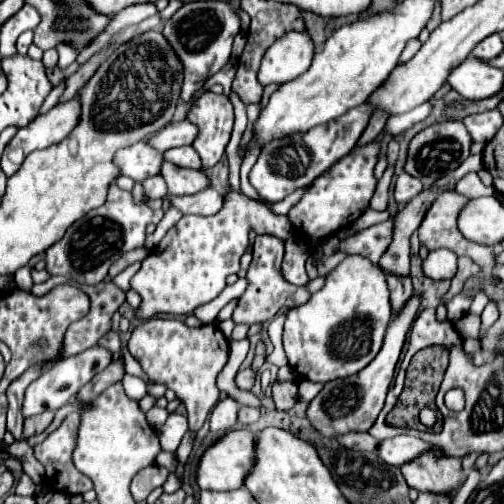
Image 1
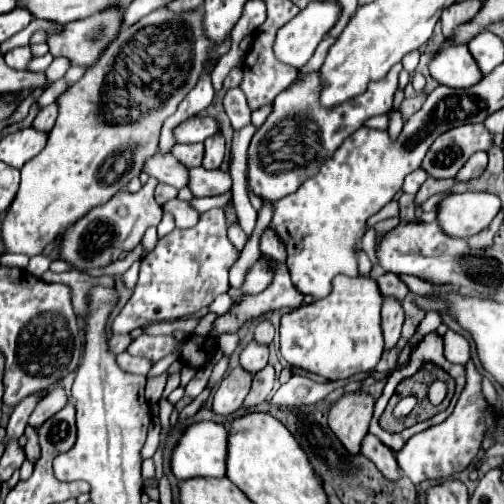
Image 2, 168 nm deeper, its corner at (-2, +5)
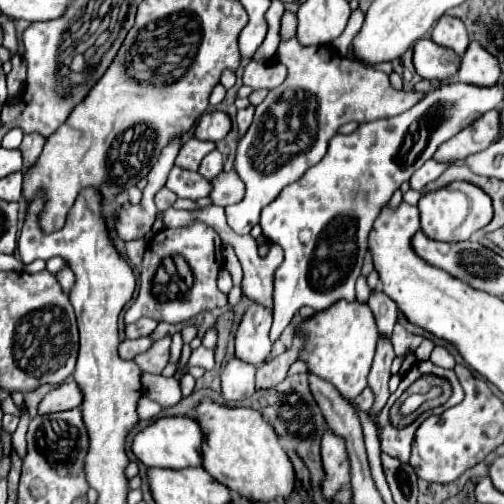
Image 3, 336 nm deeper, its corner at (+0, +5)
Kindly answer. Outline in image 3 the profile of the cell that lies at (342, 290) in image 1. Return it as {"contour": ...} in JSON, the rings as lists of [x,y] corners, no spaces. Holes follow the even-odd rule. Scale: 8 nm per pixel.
{"contour":[[[340,299],[332,307],[316,311],[310,319],[298,323],[294,333],[302,337],[302,351],[298,359],[308,365],[308,373],[332,383],[348,401],[362,393],[378,341],[378,327],[368,303],[358,299]]]}

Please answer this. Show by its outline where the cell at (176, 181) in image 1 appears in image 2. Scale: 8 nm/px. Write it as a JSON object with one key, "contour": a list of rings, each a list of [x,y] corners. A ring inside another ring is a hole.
{"contour":[[[196,167],[196,169],[190,169],[190,189],[196,197],[224,195],[232,189],[232,179],[228,171],[222,171],[222,169],[208,171],[204,167]]]}

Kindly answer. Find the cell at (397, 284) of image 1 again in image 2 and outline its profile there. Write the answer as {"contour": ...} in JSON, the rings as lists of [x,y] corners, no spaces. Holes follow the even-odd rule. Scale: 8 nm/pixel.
{"contour":[[[384,299],[384,307],[382,307],[382,335],[384,335],[386,351],[392,349],[398,343],[402,323],[404,323],[402,305],[398,301]]]}

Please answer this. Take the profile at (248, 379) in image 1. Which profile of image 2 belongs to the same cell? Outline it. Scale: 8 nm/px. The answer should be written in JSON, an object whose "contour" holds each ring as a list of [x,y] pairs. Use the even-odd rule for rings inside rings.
{"contour":[[[250,341],[240,353],[240,365],[248,373],[258,373],[266,363],[268,363],[268,345],[262,345],[258,341]]]}

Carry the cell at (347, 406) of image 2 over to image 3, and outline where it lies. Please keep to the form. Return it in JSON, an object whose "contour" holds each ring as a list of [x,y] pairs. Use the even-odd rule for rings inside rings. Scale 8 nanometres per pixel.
{"contour":[[[330,429],[322,437],[322,463],[326,471],[326,479],[322,481],[324,497],[332,499],[338,489],[350,483],[350,459],[344,439]]]}

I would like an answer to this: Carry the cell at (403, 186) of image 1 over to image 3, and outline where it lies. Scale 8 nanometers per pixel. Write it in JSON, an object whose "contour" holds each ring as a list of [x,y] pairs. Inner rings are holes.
{"contour":[[[434,159],[426,161],[426,165],[422,165],[412,177],[410,177],[410,189],[416,189],[416,191],[422,191],[422,187],[434,179],[438,179],[442,175],[442,171],[446,169],[444,163],[438,163]]]}

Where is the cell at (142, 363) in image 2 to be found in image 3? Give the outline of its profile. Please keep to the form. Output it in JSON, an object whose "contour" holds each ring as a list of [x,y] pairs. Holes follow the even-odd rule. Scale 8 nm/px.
{"contour":[[[170,337],[154,341],[154,345],[150,347],[150,351],[146,351],[142,355],[136,355],[132,361],[140,367],[140,371],[158,375],[166,367],[168,355],[170,355]]]}

